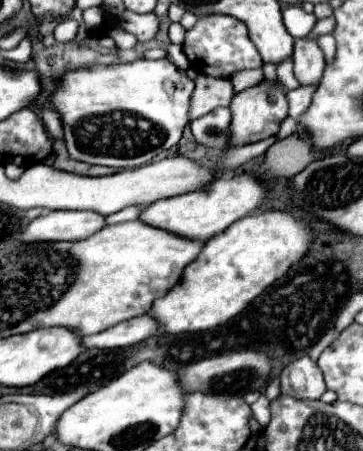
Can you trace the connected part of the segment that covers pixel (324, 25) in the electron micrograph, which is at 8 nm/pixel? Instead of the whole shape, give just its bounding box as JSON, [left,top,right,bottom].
[308,16,336,40]

